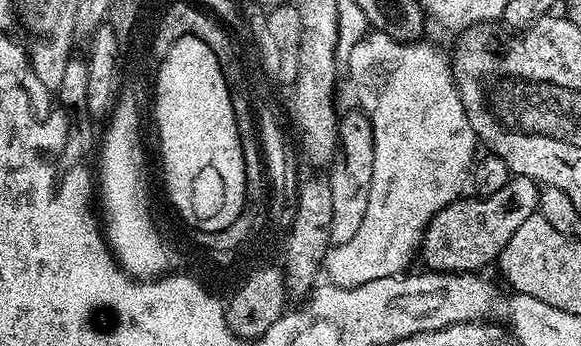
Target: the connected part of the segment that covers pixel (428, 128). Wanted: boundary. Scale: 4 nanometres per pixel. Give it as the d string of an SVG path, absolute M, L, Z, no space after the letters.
M371 31L366 34L366 36L362 37L359 42L355 46L352 47L352 53L348 56L348 61L345 64L346 72L347 70L351 72L351 85L355 88L355 97L357 100L358 108L363 110L363 114L369 119L369 123L373 127L373 183L369 187L369 207L365 207L365 219L361 219L361 227L357 227L357 235L353 235L353 239L349 239L347 243L341 243L340 245L331 245L331 247L327 250L327 256L325 258L325 277L327 273L326 280L330 282L330 284L336 285L337 287L345 287L348 289L349 287L361 287L365 283L373 283L373 279L385 279L386 277L394 277L396 275L402 274L404 270L408 268L407 264L411 261L411 256L416 256L417 250L420 248L420 241L423 239L423 233L427 229L427 225L433 219L435 215L439 211L441 211L445 207L449 207L450 204L453 204L454 201L462 198L464 196L465 191L463 188L468 188L469 178L473 173L473 162L476 160L477 152L475 153L475 145L477 149L477 138L475 132L473 131L473 127L469 127L469 119L465 115L465 111L463 110L463 104L461 103L461 99L459 98L459 92L457 91L457 87L455 86L455 80L453 79L453 75L451 74L451 58L448 56L446 52L442 53L441 50L438 49L435 45L430 45L429 42L423 41L424 39L416 39L414 41L401 41L397 37L390 37L387 33L380 33L378 31Z

